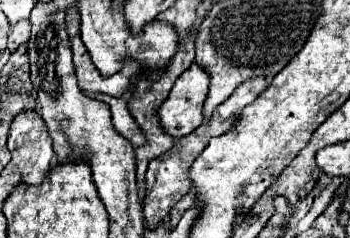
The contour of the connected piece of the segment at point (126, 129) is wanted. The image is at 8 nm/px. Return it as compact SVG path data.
M88 94L88 96L96 98L96 100L102 100L110 106L114 130L118 130L126 140L130 140L132 146L142 146L144 144L144 134L138 128L138 124L134 122L132 114L128 112L128 106L126 106L124 98L114 98L114 96L106 96L106 94Z

